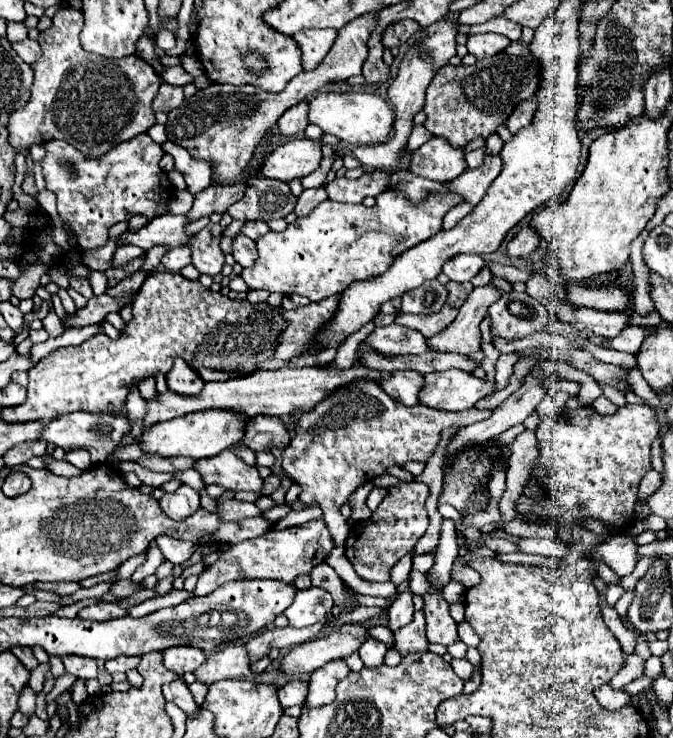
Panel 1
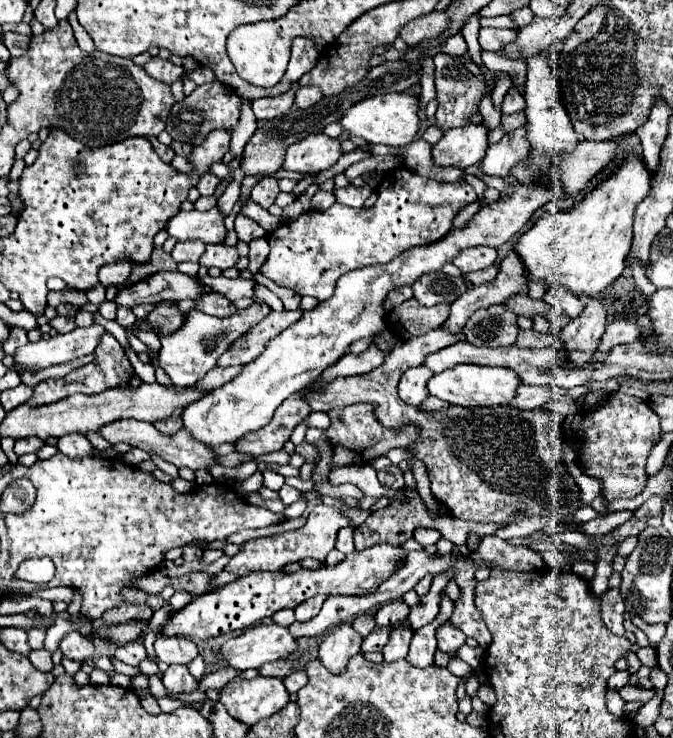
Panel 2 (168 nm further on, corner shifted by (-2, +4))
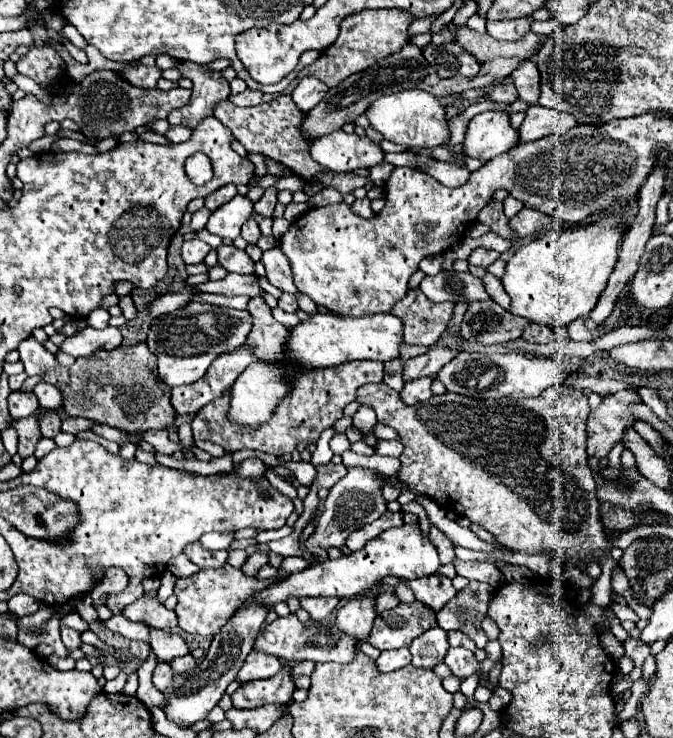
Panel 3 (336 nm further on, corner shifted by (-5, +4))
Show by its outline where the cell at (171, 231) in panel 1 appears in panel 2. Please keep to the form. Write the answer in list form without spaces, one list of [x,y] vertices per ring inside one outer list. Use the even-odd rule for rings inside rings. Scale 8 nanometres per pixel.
[[[217,206],[207,212],[199,212],[199,210],[177,212],[169,220],[167,232],[177,240],[203,240],[205,244],[217,244],[227,236],[227,228],[223,220],[225,214],[221,214]]]

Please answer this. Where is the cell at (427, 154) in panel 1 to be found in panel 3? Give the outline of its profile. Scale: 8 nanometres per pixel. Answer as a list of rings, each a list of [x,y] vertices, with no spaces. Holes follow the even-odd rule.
[[[490,110],[474,116],[464,134],[464,156],[490,160],[516,146],[516,130],[504,112]]]

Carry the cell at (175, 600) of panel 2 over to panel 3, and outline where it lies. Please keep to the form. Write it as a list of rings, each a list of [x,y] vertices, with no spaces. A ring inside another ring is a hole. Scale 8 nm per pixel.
[[[156,594],[150,596],[142,596],[140,600],[128,604],[122,610],[122,616],[126,616],[132,622],[142,622],[148,624],[152,628],[176,628],[178,626],[178,618],[172,610],[164,608],[158,600]]]

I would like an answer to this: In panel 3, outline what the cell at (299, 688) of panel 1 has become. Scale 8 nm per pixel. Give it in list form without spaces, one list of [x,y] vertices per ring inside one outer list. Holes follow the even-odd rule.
[[[298,662],[296,666],[292,666],[292,682],[296,688],[308,688],[310,686],[310,674],[314,670],[314,662]]]

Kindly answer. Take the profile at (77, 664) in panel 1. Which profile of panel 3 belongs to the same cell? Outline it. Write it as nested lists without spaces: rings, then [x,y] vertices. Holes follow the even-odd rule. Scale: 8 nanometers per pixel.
[[[62,626],[60,628],[60,634],[62,634],[62,642],[68,650],[76,650],[82,646],[82,640],[80,640],[80,632],[78,630],[72,630],[68,626]]]

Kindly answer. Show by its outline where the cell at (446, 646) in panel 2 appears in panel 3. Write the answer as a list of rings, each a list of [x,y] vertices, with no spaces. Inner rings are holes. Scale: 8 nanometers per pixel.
[[[450,648],[444,656],[444,664],[448,664],[452,674],[458,678],[468,678],[470,674],[480,670],[480,664],[476,662],[474,654],[466,648]]]

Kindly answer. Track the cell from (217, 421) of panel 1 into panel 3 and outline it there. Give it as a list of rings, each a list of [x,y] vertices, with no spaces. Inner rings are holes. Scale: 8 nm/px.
[[[316,312],[310,314],[308,320],[294,326],[284,342],[284,360],[280,362],[252,362],[234,382],[230,390],[230,408],[228,422],[236,426],[252,426],[258,428],[266,424],[278,404],[292,392],[292,382],[300,372],[306,370],[322,370],[330,366],[338,366],[350,360],[392,360],[398,358],[398,344],[402,340],[400,318],[392,314],[370,314],[352,318],[350,314],[340,312]]]

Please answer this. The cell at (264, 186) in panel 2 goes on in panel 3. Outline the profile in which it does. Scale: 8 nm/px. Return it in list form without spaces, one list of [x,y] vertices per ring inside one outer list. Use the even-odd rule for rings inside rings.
[[[272,186],[272,188],[266,188],[266,192],[264,192],[264,196],[254,204],[254,210],[258,212],[258,214],[262,214],[262,216],[272,216],[272,212],[274,212],[274,206],[276,206],[276,196],[278,196],[278,190]]]

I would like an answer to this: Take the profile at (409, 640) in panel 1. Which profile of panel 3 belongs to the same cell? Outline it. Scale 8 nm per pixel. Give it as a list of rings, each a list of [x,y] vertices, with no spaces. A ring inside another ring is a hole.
[[[432,574],[428,578],[416,578],[416,580],[408,582],[408,586],[412,588],[416,600],[434,612],[440,612],[444,608],[444,604],[456,596],[456,590],[446,576]]]

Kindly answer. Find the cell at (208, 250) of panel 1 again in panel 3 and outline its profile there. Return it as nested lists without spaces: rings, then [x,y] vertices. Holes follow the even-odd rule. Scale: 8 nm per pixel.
[[[220,246],[218,248],[218,264],[222,264],[228,272],[238,274],[254,274],[254,262],[244,250],[234,246]]]

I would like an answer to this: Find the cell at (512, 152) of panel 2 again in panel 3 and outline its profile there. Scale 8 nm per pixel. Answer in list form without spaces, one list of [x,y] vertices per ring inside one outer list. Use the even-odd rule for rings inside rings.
[[[530,106],[518,130],[518,142],[524,144],[524,142],[540,140],[550,134],[566,134],[574,126],[576,126],[576,120],[572,118],[572,114],[560,114],[544,106]]]

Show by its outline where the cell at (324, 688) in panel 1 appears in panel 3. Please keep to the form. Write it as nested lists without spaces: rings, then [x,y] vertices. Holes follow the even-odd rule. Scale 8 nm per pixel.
[[[374,594],[372,598],[356,598],[356,602],[346,602],[336,614],[336,628],[354,638],[358,644],[366,642],[376,616],[374,602]]]

